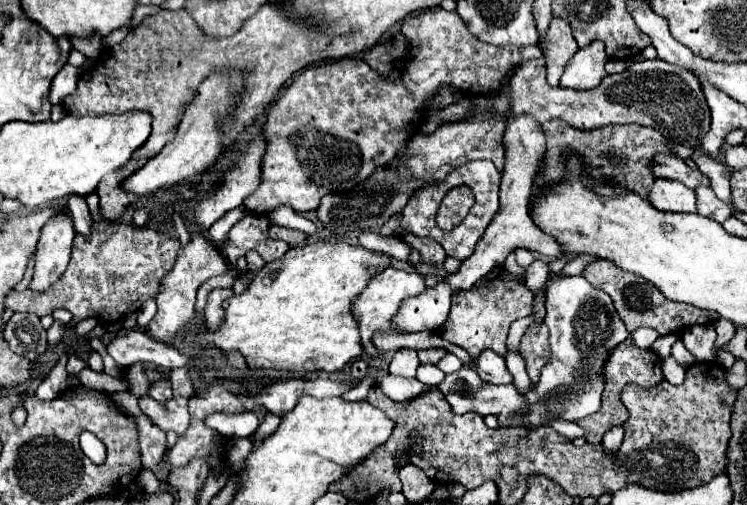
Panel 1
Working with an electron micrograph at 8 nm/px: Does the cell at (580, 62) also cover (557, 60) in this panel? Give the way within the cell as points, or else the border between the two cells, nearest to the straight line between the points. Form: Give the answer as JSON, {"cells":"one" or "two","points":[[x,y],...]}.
{"cells":"two","points":[[559,86],[561,77],[563,76],[565,67],[568,65],[569,59],[571,59],[571,57],[580,48]]}

